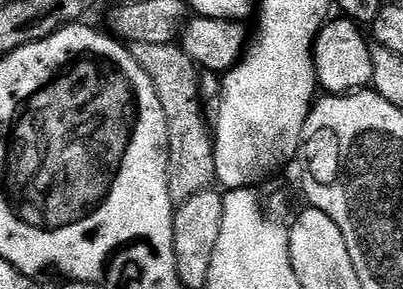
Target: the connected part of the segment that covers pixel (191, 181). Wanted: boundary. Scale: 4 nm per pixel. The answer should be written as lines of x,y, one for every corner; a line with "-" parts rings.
178,44
174,45
135,45
133,49
135,58
143,66
150,66
151,57
155,61
163,61
159,65
158,80
161,82
161,96
167,106
167,115
169,118
169,165
173,170
171,175
172,194
186,199
193,193
199,193
203,189
210,189
216,184
215,180
215,139
212,126
207,126
205,118
199,114
199,77
200,70
195,64
195,60
183,50

